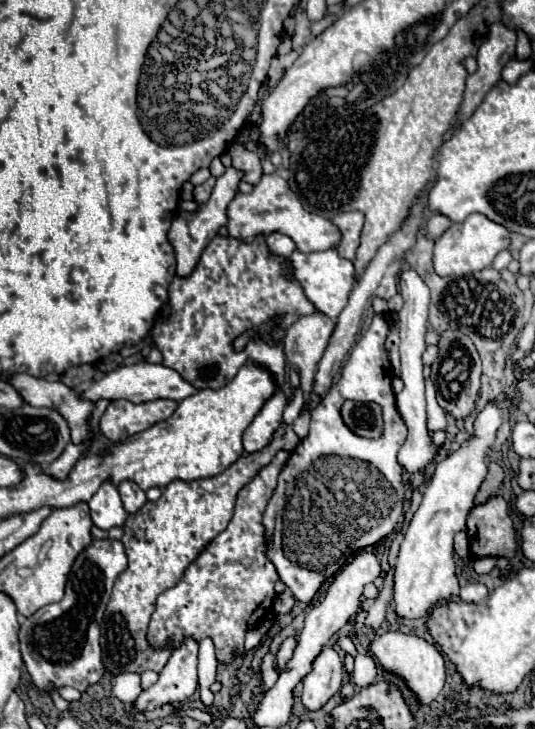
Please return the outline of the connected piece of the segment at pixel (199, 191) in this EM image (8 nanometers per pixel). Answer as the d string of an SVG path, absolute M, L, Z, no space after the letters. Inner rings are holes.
M211 176L211 178L209 178L209 180L205 180L203 184L195 186L195 190L193 190L195 202L197 202L197 204L205 204L205 202L209 200L209 196L211 196L213 186L215 186L215 176Z

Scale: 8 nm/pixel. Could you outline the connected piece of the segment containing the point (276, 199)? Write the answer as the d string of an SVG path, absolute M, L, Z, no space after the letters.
M277 172L263 174L261 182L253 188L249 194L235 194L227 208L227 230L231 238L253 242L257 236L269 236L273 232L281 232L289 236L299 252L313 252L313 250L327 250L333 248L341 234L339 230L323 216L309 214L303 210L301 202L297 202L297 196L289 190L287 180L283 180Z

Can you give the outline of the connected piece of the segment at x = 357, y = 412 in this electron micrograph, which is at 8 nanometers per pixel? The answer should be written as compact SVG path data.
M345 402L341 408L341 414L345 418L345 424L363 438L377 438L383 430L383 418L381 408L373 402Z

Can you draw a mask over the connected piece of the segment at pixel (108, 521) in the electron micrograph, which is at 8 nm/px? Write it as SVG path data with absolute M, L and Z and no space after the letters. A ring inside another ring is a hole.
M105 482L97 494L89 500L93 524L101 530L111 530L115 526L123 526L127 520L127 512L121 504L119 492L115 486Z

